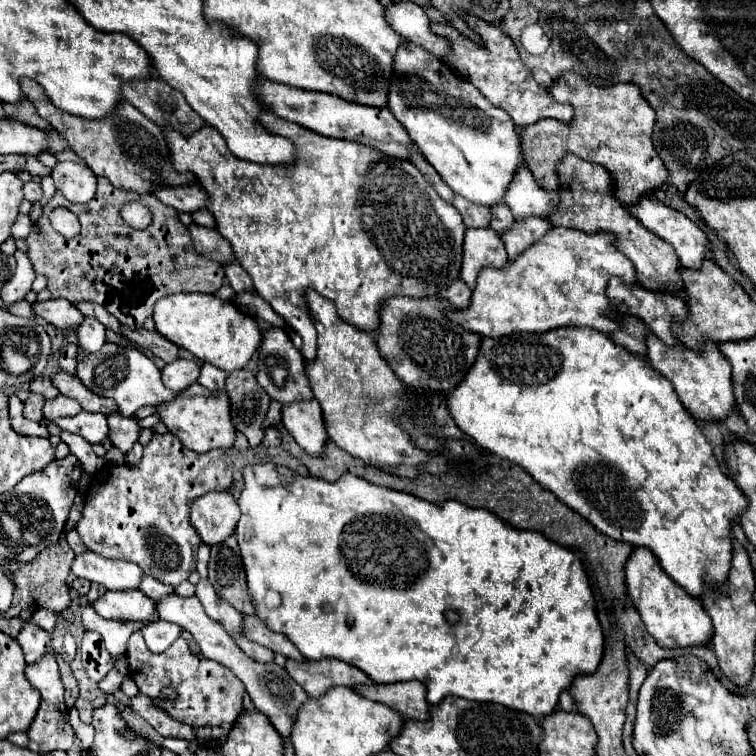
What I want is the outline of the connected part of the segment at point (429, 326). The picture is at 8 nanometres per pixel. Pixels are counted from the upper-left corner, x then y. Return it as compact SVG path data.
M399 296L399 298L387 300L385 304L381 304L379 328L375 332L375 342L381 352L381 358L387 364L391 364L391 370L403 384L407 384L413 390L423 388L429 394L439 394L439 392L449 390L451 386L457 386L465 378L465 374L469 372L469 368L475 362L475 356L479 352L481 336L477 336L473 332L465 332L459 324L455 324L447 316L447 310L443 310L443 302L439 298L417 300L417 298Z

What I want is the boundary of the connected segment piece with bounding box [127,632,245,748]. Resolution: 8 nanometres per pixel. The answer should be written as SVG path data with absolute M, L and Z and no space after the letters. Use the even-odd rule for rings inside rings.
M133 632L127 642L127 664L129 664L129 676L139 688L139 694L151 698L151 702L165 710L173 720L179 720L183 724L189 724L197 736L197 744L201 748L217 748L221 740L225 740L227 732L233 728L237 716L243 710L243 684L225 668L223 664L217 664L215 660L193 656L189 652L189 646L183 638L177 638L163 654L153 654L145 646L145 640L139 632ZM171 686L179 692L179 698L173 702L161 700L159 692Z

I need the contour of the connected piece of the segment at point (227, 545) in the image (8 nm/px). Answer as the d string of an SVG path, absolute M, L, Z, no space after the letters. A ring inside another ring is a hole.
M229 536L225 542L211 546L209 560L209 582L235 610L241 614L255 614L255 608L247 594L245 570L239 554L235 536Z

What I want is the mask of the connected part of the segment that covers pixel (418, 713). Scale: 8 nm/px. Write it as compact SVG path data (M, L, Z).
M417 680L395 684L355 684L353 690L363 698L387 704L403 718L407 716L413 720L429 720L427 690Z

